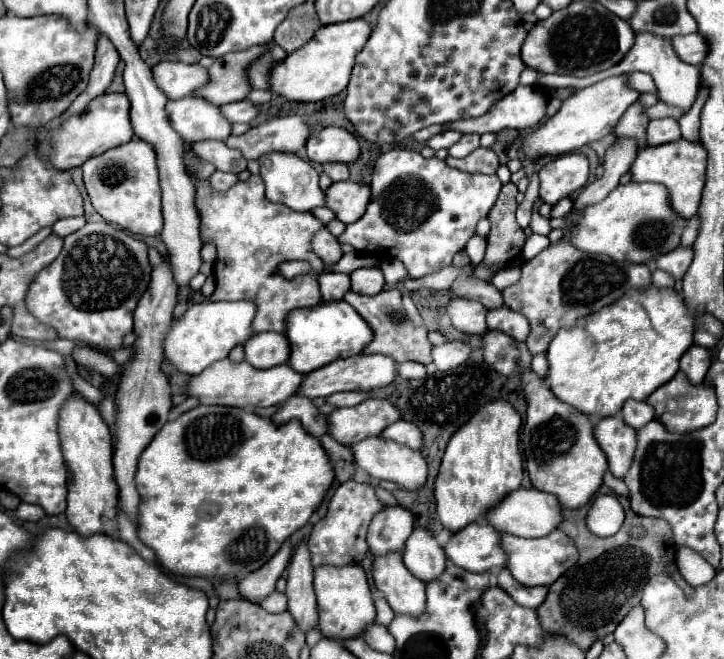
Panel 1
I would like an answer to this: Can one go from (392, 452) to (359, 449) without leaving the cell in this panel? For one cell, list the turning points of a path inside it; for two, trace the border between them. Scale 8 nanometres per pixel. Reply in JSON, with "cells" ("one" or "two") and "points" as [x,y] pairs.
{"cells":"one","points":[[375,445]]}

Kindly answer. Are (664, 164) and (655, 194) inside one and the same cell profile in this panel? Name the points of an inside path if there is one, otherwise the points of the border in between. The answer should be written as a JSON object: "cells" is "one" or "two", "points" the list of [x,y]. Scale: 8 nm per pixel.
{"cells":"two","points":[[632,180],[637,183],[651,182],[660,183],[661,185],[664,185],[668,189],[669,203],[671,209],[679,217],[682,217],[686,220]]}

